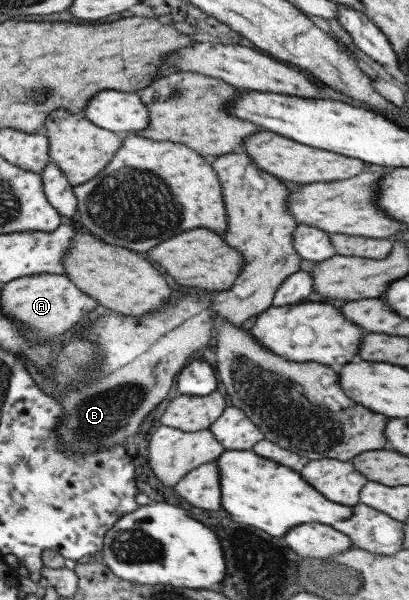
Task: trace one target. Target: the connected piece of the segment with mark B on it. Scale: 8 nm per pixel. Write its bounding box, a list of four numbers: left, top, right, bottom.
[56,150,301,457]

